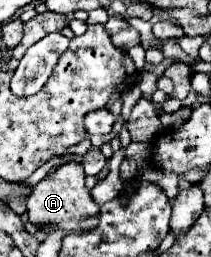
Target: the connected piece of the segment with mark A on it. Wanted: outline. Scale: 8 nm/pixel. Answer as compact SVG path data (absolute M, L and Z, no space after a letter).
M68 162L66 166L58 166L44 180L34 184L30 196L26 198L30 222L34 222L34 224L60 224L64 228L64 232L70 232L76 228L96 226L96 222L80 224L84 218L98 214L98 206L92 202L92 196L84 184L84 178L86 178L84 168L78 162Z

